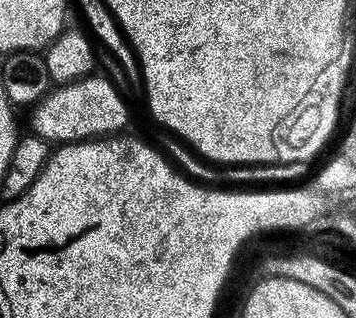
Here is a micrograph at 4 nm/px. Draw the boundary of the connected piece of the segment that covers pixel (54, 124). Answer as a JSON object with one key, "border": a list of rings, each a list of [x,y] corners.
{"border":[[[91,76],[55,85],[33,107],[29,129],[51,144],[89,142],[91,138],[117,135],[126,126],[130,110],[122,94],[106,78]]]}

